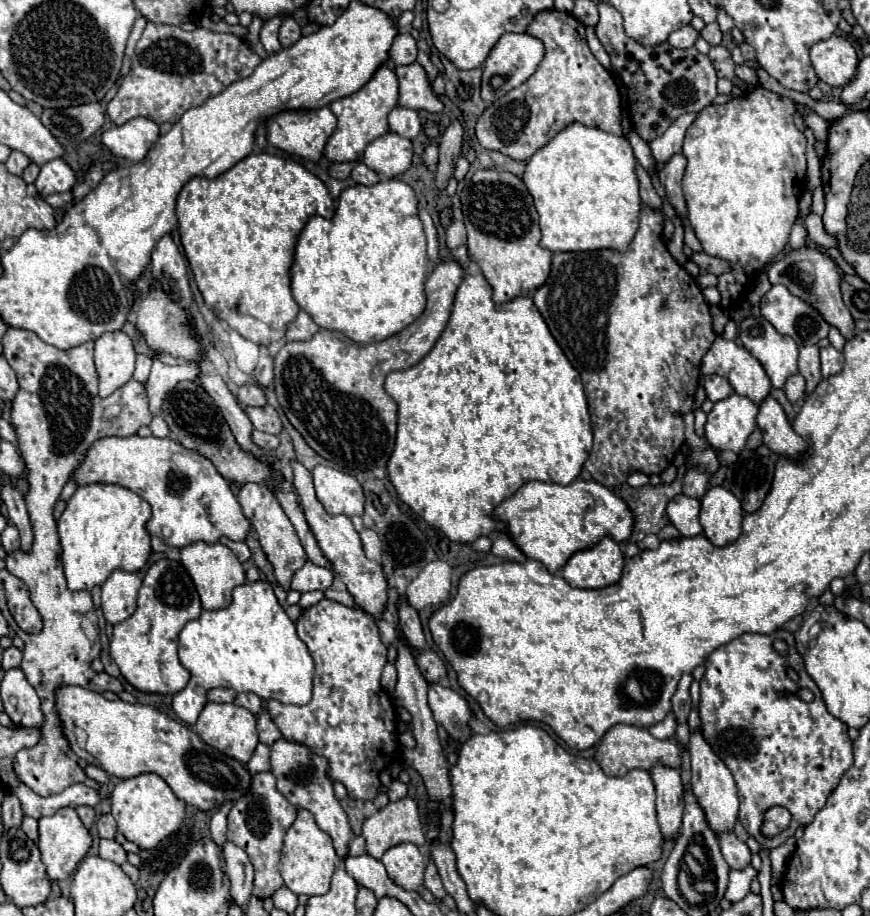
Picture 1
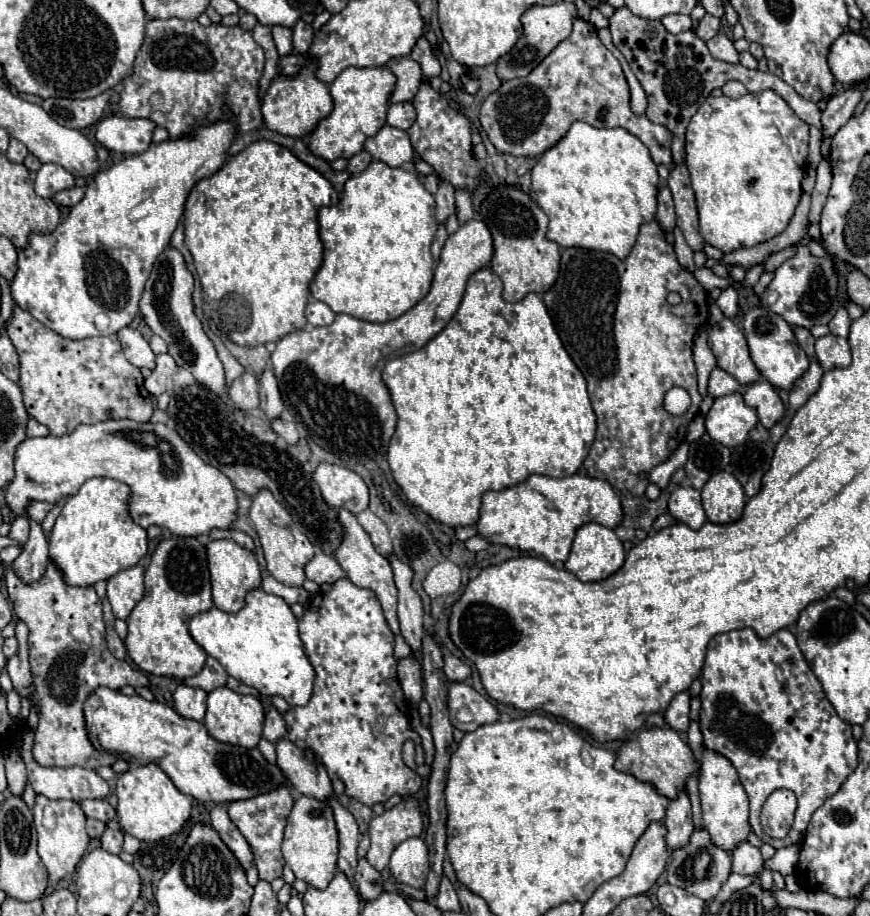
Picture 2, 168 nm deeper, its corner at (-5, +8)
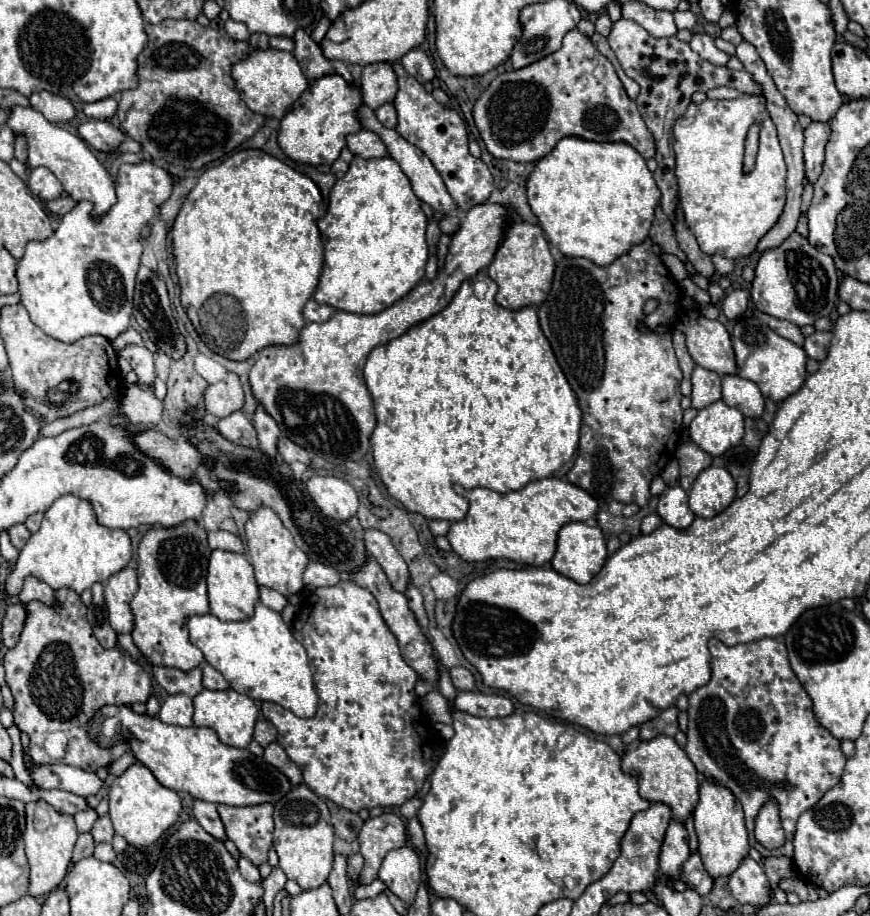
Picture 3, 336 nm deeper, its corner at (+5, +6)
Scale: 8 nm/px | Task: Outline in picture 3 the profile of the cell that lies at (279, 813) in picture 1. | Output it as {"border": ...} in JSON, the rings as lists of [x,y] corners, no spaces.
{"border":[[[217,805],[217,809],[227,837],[237,845],[241,855],[255,867],[267,863],[267,853],[273,847],[273,805]]]}

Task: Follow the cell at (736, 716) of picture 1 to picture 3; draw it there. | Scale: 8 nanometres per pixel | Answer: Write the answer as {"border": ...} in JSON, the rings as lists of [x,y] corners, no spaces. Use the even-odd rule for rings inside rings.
{"border":[[[711,639],[709,641],[709,651],[711,651],[711,679],[707,685],[695,689],[691,695],[689,695],[689,721],[699,721],[699,755],[691,755],[691,759],[697,759],[695,765],[699,769],[699,773],[703,773],[705,777],[713,779],[715,783],[731,789],[731,793],[739,799],[739,803],[743,805],[743,811],[745,811],[745,823],[747,823],[747,831],[749,831],[749,845],[755,847],[763,857],[791,857],[793,855],[793,835],[795,835],[795,823],[799,819],[799,815],[807,809],[811,809],[831,787],[835,787],[843,775],[843,767],[845,767],[845,755],[839,747],[839,739],[831,735],[829,729],[825,729],[817,719],[815,719],[815,713],[813,713],[813,703],[811,703],[811,697],[807,695],[807,691],[803,689],[803,685],[799,683],[797,675],[793,673],[791,669],[791,663],[787,659],[787,647],[783,641],[779,639],[759,639],[759,641],[753,641],[753,643],[743,643],[743,645],[733,645],[733,647],[727,647],[725,643],[721,643],[719,639]],[[767,799],[777,799],[779,803],[779,813],[781,813],[781,821],[783,821],[783,829],[785,829],[785,843],[777,849],[765,849],[761,847],[755,837],[753,837],[753,821],[755,821],[755,815],[759,811],[759,807],[767,801]]]}

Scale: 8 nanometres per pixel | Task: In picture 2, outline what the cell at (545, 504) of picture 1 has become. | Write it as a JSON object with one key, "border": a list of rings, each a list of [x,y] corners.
{"border":[[[531,475],[527,481],[501,491],[483,495],[477,535],[493,545],[505,545],[517,551],[533,551],[549,563],[565,561],[575,531],[585,523],[599,523],[615,529],[623,519],[621,501],[607,481],[587,475],[571,475],[553,479],[547,475]]]}

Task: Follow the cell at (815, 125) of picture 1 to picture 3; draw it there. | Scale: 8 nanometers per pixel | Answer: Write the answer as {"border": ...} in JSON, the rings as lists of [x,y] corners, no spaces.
{"border":[[[619,19],[613,23],[611,33],[607,37],[611,49],[617,55],[617,61],[621,63],[621,69],[625,71],[627,77],[639,83],[641,93],[635,99],[637,109],[641,119],[647,123],[649,131],[653,133],[657,141],[657,171],[655,181],[657,187],[661,189],[661,207],[667,211],[667,215],[673,221],[673,211],[677,205],[677,177],[675,173],[675,155],[673,155],[673,123],[687,111],[691,103],[691,95],[695,91],[709,91],[713,87],[733,87],[743,93],[763,93],[763,87],[747,73],[747,71],[733,71],[729,67],[715,67],[707,61],[703,61],[695,51],[691,51],[689,43],[679,41],[677,37],[667,37],[667,39],[657,39],[651,37],[641,25],[637,25],[631,19]]]}

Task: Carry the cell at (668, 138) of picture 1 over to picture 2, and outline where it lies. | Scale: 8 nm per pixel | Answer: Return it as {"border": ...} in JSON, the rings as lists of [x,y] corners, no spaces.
{"border":[[[579,17],[573,21],[571,35],[561,41],[527,77],[505,81],[483,101],[479,119],[495,149],[515,157],[539,157],[553,147],[575,121],[585,121],[597,129],[627,129],[647,145],[657,165],[671,165],[669,129],[631,111],[629,85],[621,63],[601,43],[597,29]]]}

